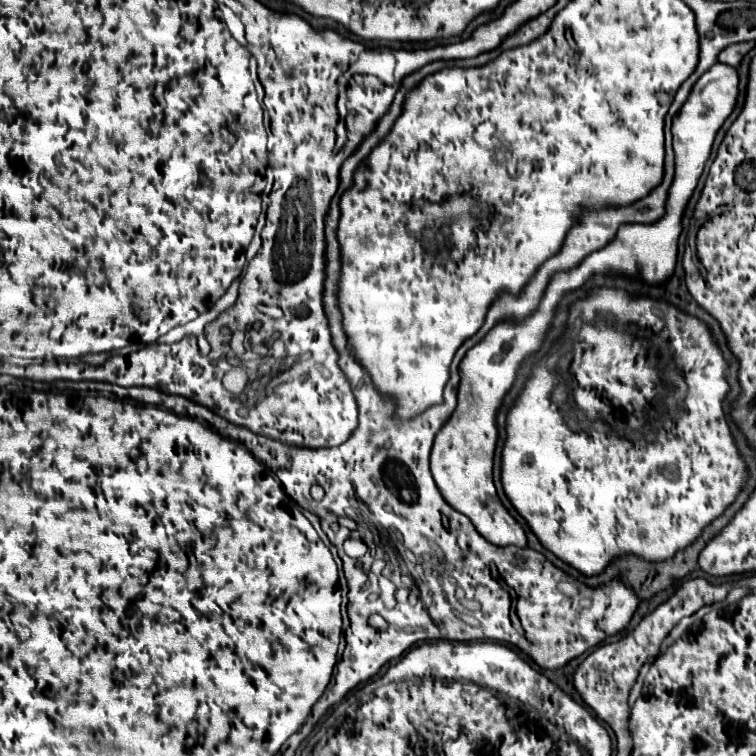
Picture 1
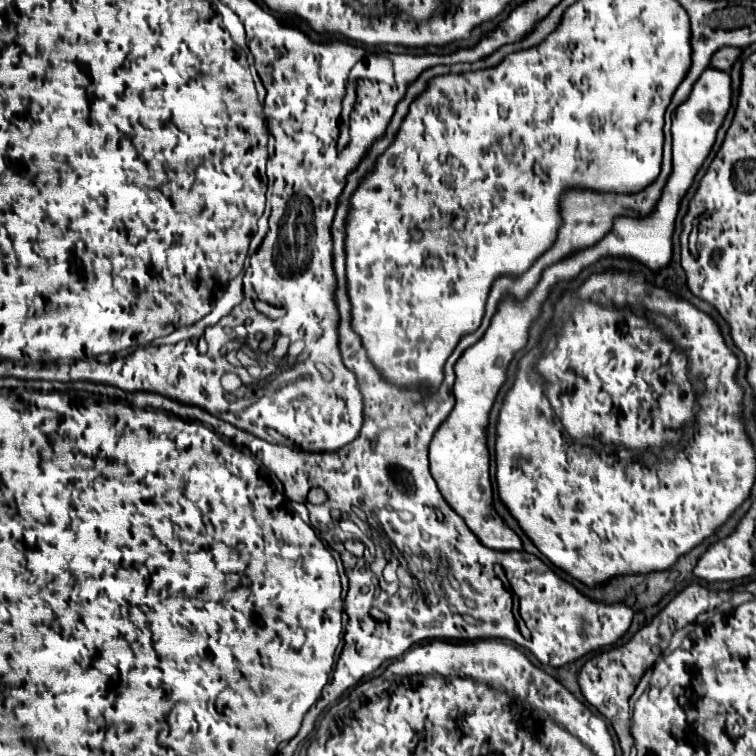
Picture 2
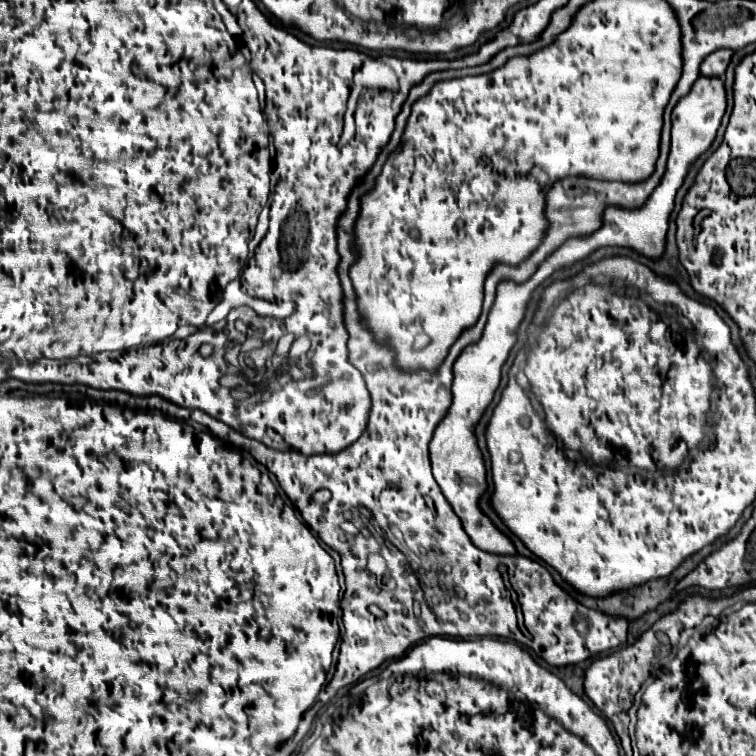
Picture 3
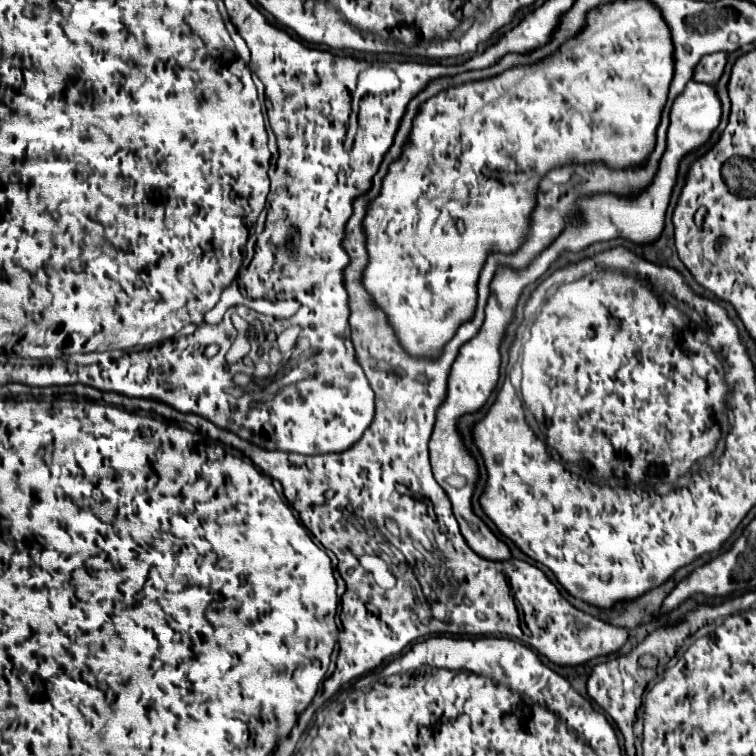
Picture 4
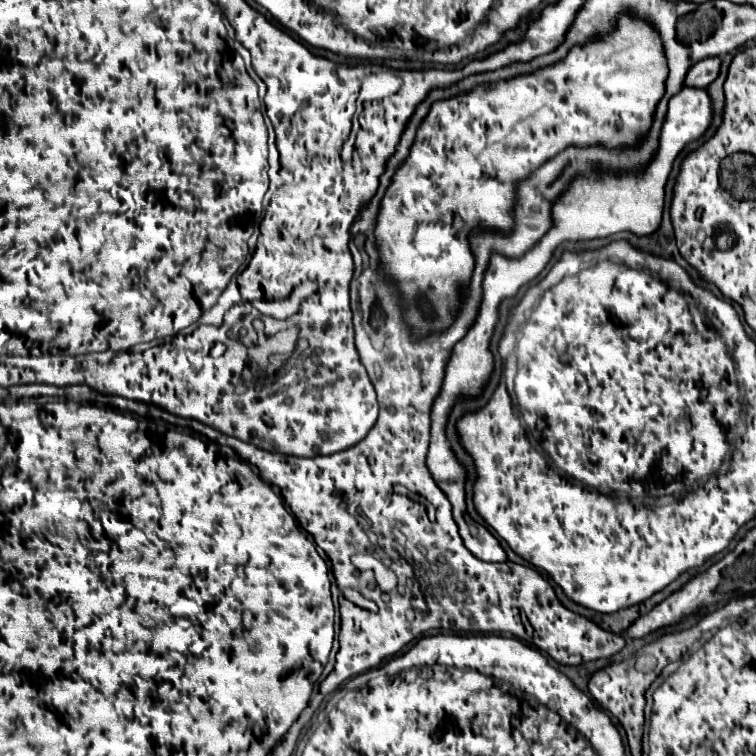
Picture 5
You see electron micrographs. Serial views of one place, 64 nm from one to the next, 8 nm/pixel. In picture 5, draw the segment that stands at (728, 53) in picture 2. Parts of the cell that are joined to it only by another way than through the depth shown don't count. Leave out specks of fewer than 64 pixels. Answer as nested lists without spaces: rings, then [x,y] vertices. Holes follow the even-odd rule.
[[[710,56],[710,58],[704,58],[704,60],[696,62],[690,68],[684,84],[694,86],[694,88],[708,88],[708,84],[714,82],[718,74],[720,74],[720,58]]]

